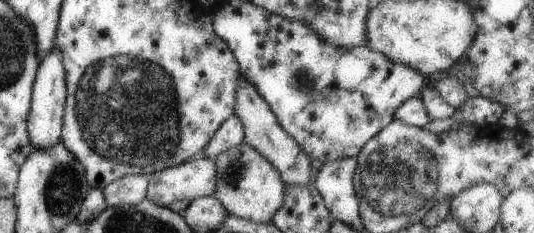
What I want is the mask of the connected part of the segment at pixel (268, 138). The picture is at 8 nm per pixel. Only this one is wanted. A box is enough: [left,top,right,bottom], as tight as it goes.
[234,76,311,185]

